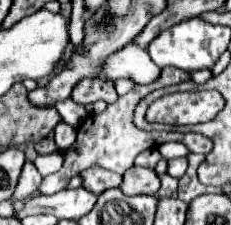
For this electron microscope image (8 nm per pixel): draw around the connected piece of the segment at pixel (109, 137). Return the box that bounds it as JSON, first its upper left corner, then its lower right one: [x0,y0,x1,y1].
[38,67,212,195]

